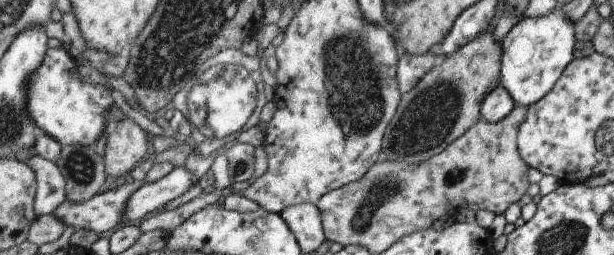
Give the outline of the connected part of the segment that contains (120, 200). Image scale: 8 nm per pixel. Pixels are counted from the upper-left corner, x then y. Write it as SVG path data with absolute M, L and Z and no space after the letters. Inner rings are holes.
M134 181L130 185L118 186L114 190L96 193L88 200L77 203L64 200L51 215L65 227L72 226L74 230L92 231L98 236L107 235L122 224L121 214L127 198L144 182Z

